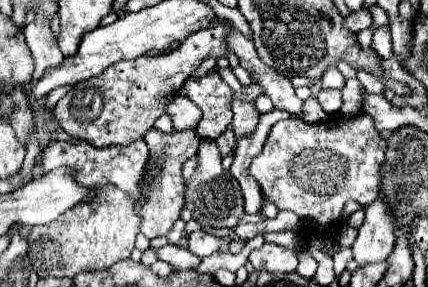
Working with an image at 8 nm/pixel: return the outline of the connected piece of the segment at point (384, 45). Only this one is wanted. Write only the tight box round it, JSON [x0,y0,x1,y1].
[372,25,392,59]

